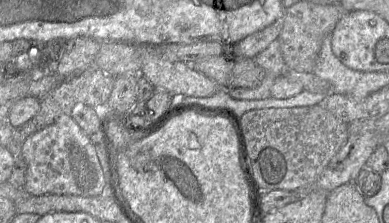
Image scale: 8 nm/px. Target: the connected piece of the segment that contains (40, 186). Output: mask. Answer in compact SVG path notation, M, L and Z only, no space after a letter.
M61 115L56 121L30 135L21 144L22 159L26 163L23 189L31 196L66 194L99 196L105 187L103 172L96 149L71 115Z

